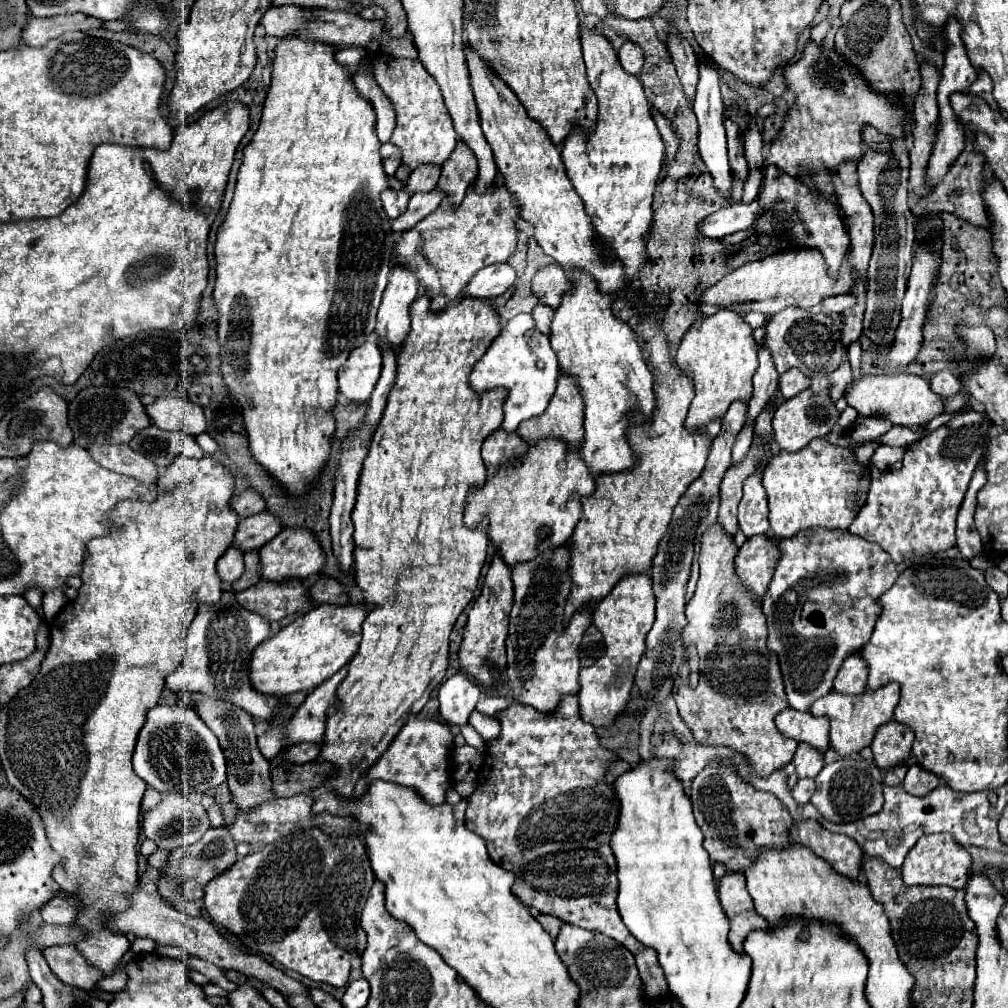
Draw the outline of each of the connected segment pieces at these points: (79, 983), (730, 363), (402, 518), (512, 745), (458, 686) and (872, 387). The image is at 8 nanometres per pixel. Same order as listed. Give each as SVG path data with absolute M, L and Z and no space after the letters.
M75 944L51 946L49 950L43 950L43 956L53 974L69 986L93 990L95 984L105 976L99 968L95 968L83 958Z
M719 310L691 324L681 338L675 360L681 370L693 376L695 384L695 398L685 418L689 430L707 426L713 418L723 418L733 400L751 398L751 378L757 370L757 340L753 338L753 328L739 314L733 314L733 310Z
M421 294L413 304L411 304L411 330L405 338L405 342L399 346L397 350L397 386L393 386L385 412L377 424L377 428L373 430L371 442L369 442L369 452L363 460L363 468L359 474L359 486L357 486L357 502L353 508L353 524L355 524L355 582L359 588L363 588L365 592L365 602L373 604L375 610L371 610L363 622L363 636L361 636L361 644L359 644L359 654L349 662L349 674L347 678L341 682L337 696L341 700L341 708L335 710L331 708L327 714L327 732L323 738L323 750L321 756L317 758L319 762L327 760L333 762L337 766L337 778L329 780L333 784L333 790L341 792L341 796L351 796L355 790L355 784L361 776L361 772L365 772L367 768L371 768L377 758L387 750L387 746L391 744L391 740L397 736L397 732L401 730L401 726L407 722L409 716L415 716L429 700L431 692L441 684L445 670L447 670L447 652L449 652L449 634L455 626L455 620L459 618L459 614L465 610L465 606L473 600L473 592L477 588L477 580L481 574L481 568L485 564L485 556L487 556L487 518L483 518L475 528L467 528L463 524L463 506L465 506L465 496L467 490L471 486L479 486L487 480L487 468L485 462L481 458L481 444L485 440L485 436L493 430L497 430L503 422L503 402L507 398L507 390L505 388L491 388L487 392L475 392L469 384L469 374L475 366L475 362L481 360L481 356L485 354L485 350L489 348L489 344L493 342L495 336L499 336L501 332L501 318L495 310L495 306L485 300L485 298L459 298L459 304L455 304L453 308L447 308L443 312L433 312L431 304L429 304L429 294Z
M565 694L559 702L559 706L553 712L539 712L533 706L523 706L523 704L509 704L509 708L505 708L503 712L497 714L497 720L501 722L501 736L488 743L490 745L486 752L484 763L478 769L478 783L475 792L467 798L467 826L469 830L475 830L479 836L483 836L483 840L487 842L487 850L489 856L495 864L503 866L505 870L515 874L515 884L513 884L513 894L527 906L537 908L541 914L551 914L557 916L559 920L585 928L585 930L593 930L593 932L601 932L611 936L613 940L617 940L619 944L623 944L633 956L637 956L639 952L645 950L645 946L641 946L641 942L637 942L627 930L625 924L621 922L621 916L617 914L617 862L613 858L611 846L609 846L609 834L611 830L615 830L617 824L617 814L619 814L619 802L613 794L613 786L609 786L605 782L605 772L609 768L609 762L617 760L617 756L605 748L601 748L599 738L595 734L593 724L585 722L579 714L579 702L577 702L577 694Z
M463 674L447 678L439 686L439 714L449 724L467 724L469 714L475 710L479 700L479 688L469 682Z
M907 372L861 376L861 380L857 384L851 384L847 388L845 398L847 398L849 406L853 406L859 414L865 414L865 416L877 414L899 426L909 426L909 424L923 426L945 410L943 398L929 388L929 382L921 376L907 374Z

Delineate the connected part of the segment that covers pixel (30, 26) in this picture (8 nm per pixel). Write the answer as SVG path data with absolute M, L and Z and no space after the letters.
M85 14L53 16L53 18L33 18L33 16L29 16L25 26L23 26L21 40L27 46L41 48L49 40L53 40L53 38L57 38L57 36L69 32L69 30L83 30L83 32L87 32L89 28L99 28L99 26L101 26L101 20L85 18Z

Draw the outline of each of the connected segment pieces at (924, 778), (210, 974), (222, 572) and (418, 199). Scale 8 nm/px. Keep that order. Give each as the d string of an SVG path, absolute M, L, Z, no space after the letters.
M911 764L909 770L907 770L907 776L903 780L903 788L909 792L909 794L915 794L915 796L925 796L929 794L933 788L939 786L939 778L933 774L933 772L927 772L925 768L921 768L919 764Z
M189 956L189 958L187 958L187 964L189 964L191 968L195 968L197 972L205 974L205 976L211 980L211 984L215 984L215 986L223 988L225 992L231 992L231 990L235 990L235 988L237 988L237 984L233 984L231 980L227 980L227 976L225 976L225 972L223 972L221 968L213 966L213 964L205 962L205 960L199 960L199 958Z
M231 546L217 562L219 576L223 582L231 584L243 574L243 552L237 550L237 546Z
M433 188L431 192L421 192L421 194L413 194L409 200L409 208L405 210L405 214L401 214L395 222L393 222L393 230L401 232L401 230L409 230L411 226L415 226L419 220L423 220L427 214L431 214L433 210L437 210L437 206L441 204L445 194L441 194L441 190Z

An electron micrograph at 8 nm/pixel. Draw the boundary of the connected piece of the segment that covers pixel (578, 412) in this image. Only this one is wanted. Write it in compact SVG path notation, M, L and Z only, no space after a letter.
M559 372L559 378L557 378L557 390L547 406L547 410L541 414L541 416L535 416L531 420L525 420L521 422L517 434L521 438L525 438L529 444L537 442L539 438L563 438L567 440L571 446L579 446L579 442L583 440L583 396L581 396L581 390L577 388L577 382L567 374L567 372Z

